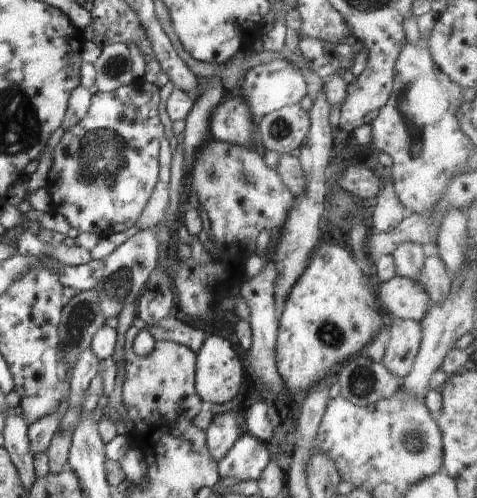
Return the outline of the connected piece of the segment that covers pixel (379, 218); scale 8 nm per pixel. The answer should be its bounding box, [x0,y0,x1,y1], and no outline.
[370,180,406,233]

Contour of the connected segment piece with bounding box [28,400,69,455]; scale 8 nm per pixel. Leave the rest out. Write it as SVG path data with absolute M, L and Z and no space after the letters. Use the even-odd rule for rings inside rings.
M64 400L52 414L48 414L48 416L44 416L44 418L29 425L28 440L30 440L30 452L32 454L40 454L40 452L48 449L52 438L60 428L60 420L66 414L68 407L68 400Z

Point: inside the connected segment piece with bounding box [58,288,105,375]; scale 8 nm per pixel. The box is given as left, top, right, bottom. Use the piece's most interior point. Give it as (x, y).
(82, 317)

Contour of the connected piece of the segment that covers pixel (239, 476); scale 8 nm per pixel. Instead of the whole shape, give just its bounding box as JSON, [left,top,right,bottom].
[218,431,270,481]

